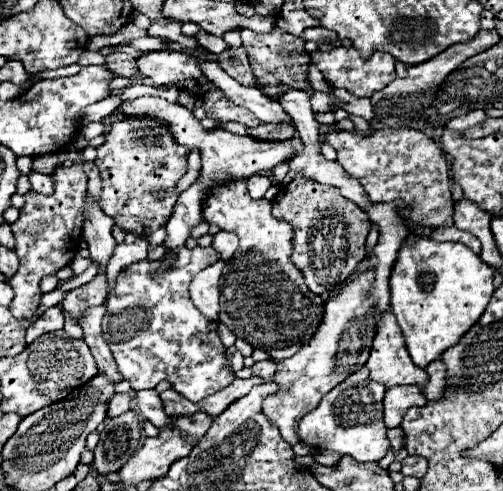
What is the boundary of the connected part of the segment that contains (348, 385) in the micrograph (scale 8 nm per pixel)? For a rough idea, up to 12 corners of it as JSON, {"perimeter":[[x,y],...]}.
{"perimeter":[[360,368],[300,420],[300,438],[358,462],[390,442],[386,386]]}

